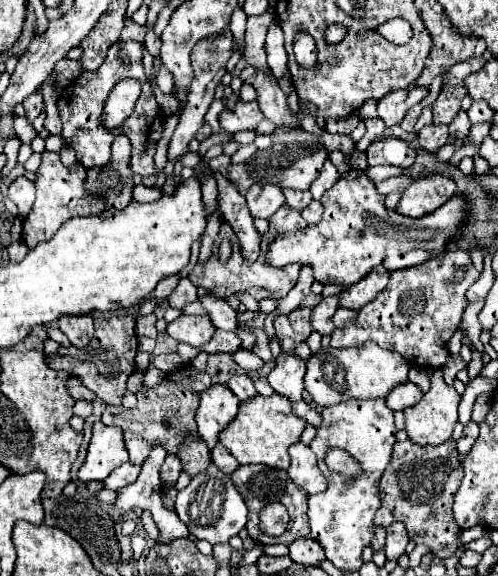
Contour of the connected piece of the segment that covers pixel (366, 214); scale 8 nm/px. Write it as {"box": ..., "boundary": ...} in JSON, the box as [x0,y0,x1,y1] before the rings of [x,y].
{"box":[267,169,469,287],"boundary":[[[357,169],[339,177],[339,181],[325,191],[321,203],[325,213],[319,223],[309,225],[305,231],[283,233],[273,239],[267,251],[267,265],[311,263],[319,283],[349,287],[359,283],[377,265],[395,271],[425,263],[433,255],[443,255],[447,245],[463,235],[463,227],[469,221],[467,199],[461,193],[423,219],[407,219],[395,209],[387,209],[385,197],[379,195],[369,177]]]}

